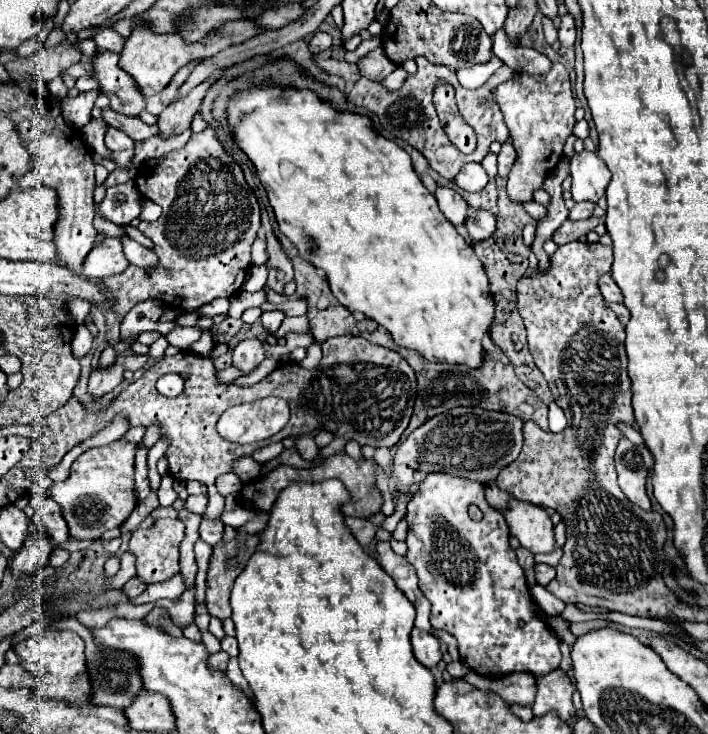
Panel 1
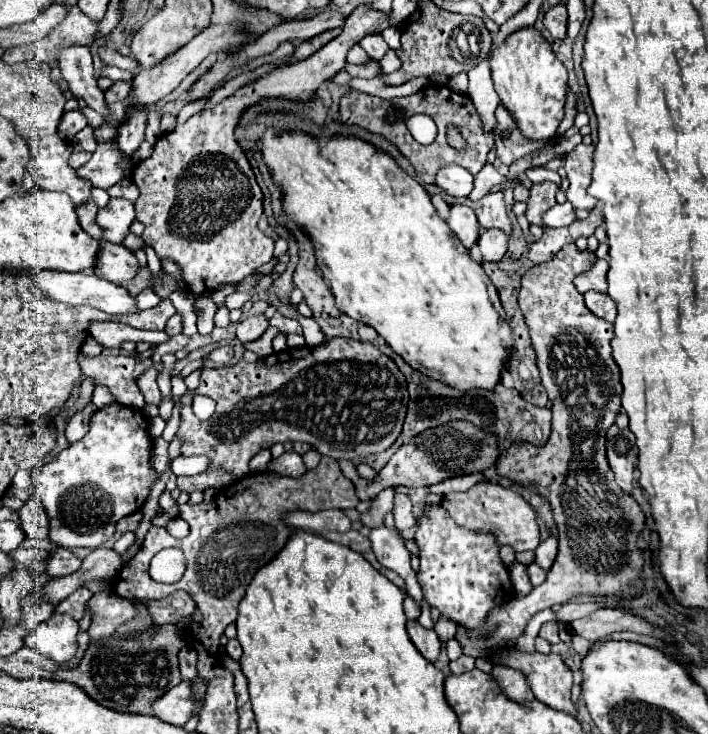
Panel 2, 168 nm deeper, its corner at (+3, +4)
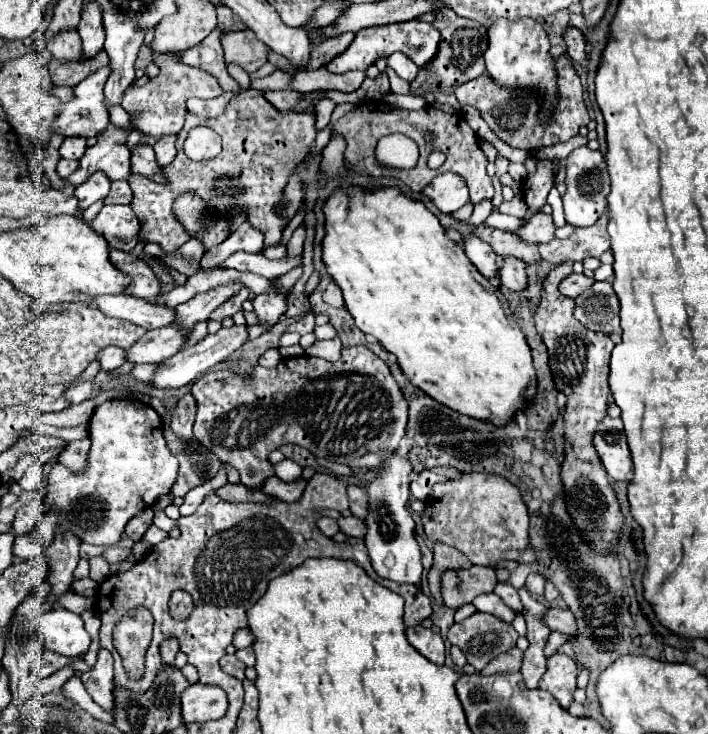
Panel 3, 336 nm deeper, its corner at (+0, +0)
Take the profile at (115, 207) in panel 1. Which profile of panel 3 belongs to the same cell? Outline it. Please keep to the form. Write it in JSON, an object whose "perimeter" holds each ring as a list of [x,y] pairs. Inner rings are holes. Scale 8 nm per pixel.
{"perimeter":[[[104,205],[90,227],[102,233],[112,249],[132,251],[138,243],[140,223],[130,205]]]}

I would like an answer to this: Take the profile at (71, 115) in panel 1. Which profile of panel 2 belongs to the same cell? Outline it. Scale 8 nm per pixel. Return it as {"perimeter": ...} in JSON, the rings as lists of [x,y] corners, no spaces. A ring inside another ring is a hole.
{"perimeter":[[[73,109],[73,111],[65,111],[63,113],[63,119],[59,123],[59,133],[65,141],[73,141],[73,137],[83,129],[87,127],[85,123],[85,117],[83,117],[83,111],[81,109]]]}

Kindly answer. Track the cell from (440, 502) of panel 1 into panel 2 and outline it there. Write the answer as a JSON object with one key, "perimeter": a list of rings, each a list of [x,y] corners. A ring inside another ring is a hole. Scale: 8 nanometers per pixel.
{"perimeter":[[[441,503],[423,505],[421,517],[417,517],[415,543],[419,547],[419,585],[429,607],[439,609],[441,617],[465,629],[479,629],[493,607],[515,599],[509,569],[499,557],[497,537],[457,527]]]}

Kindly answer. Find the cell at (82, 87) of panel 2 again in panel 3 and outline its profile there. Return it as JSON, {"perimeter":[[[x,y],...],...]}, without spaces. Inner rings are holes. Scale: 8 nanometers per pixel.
{"perimeter":[[[60,31],[60,35],[54,35],[52,41],[46,43],[48,51],[56,59],[76,59],[80,61],[82,47],[80,47],[80,35],[78,31]]]}

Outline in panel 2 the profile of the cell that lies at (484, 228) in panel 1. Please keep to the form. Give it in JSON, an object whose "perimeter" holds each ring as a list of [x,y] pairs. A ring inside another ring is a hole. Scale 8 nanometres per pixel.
{"perimeter":[[[495,227],[481,229],[477,245],[479,245],[485,261],[499,261],[507,249],[507,235],[503,231],[497,231]]]}

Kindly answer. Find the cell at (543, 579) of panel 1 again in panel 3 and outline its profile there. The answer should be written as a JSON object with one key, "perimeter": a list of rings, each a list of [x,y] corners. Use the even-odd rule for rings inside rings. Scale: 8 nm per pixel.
{"perimeter":[[[530,573],[528,579],[526,579],[526,589],[532,593],[532,595],[542,595],[544,593],[544,577],[538,575],[538,573]]]}

